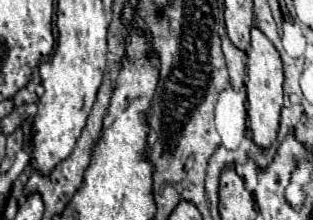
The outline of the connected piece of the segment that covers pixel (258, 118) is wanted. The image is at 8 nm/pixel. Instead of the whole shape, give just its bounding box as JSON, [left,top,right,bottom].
[247,26,283,148]

